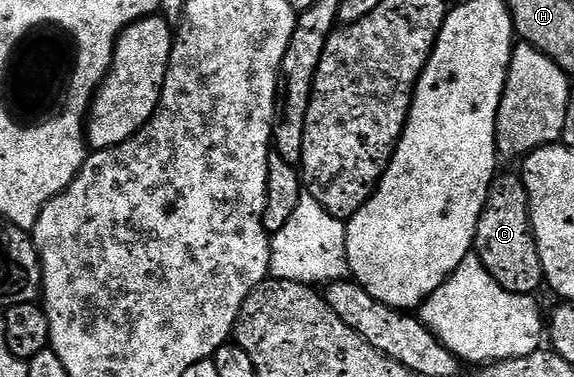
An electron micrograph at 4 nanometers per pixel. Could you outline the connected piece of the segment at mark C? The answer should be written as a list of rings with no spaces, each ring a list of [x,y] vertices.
[[[500,171],[492,178],[483,213],[477,222],[473,252],[481,258],[485,270],[493,274],[495,281],[513,294],[530,296],[538,293],[539,287],[544,287],[541,254],[531,229],[529,194],[523,185],[522,175]]]

